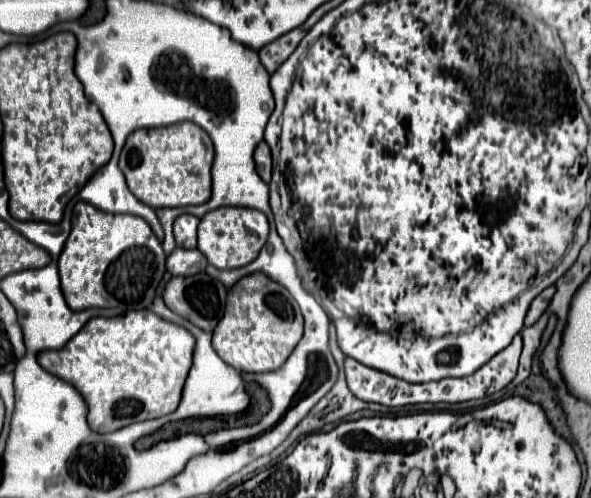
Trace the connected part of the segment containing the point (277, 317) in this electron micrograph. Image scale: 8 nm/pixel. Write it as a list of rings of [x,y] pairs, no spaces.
[[[255,272],[229,290],[225,314],[213,332],[213,348],[235,370],[259,374],[281,368],[301,338],[303,314],[295,298],[269,276]]]

